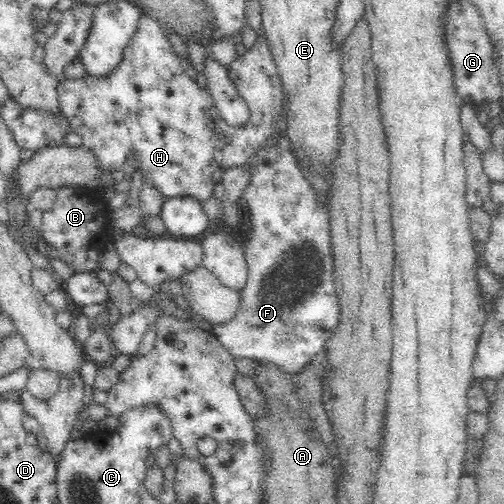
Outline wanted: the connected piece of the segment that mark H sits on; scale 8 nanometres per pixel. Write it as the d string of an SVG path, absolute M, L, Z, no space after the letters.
M142 14L139 18L135 36L131 40L131 44L125 49L124 57L122 62L118 64L117 69L114 69L108 76L105 76L105 78L94 78L84 73L84 76L79 79L65 78L63 81L59 81L56 88L59 102L58 109L63 112L63 115L70 121L70 124L73 125L73 132L81 136L83 142L81 146L91 150L96 155L97 160L99 160L99 163L104 170L118 171L122 169L126 158L133 152L136 160L135 168L141 169L143 180L148 180L148 183L154 183L156 188L160 189L160 193L163 194L165 199L170 198L170 196L191 196L202 202L213 196L214 186L221 183L222 173L226 169L238 166L238 164L244 164L244 162L246 162L248 158L252 158L254 152L257 152L260 149L260 146L274 134L274 124L276 124L276 118L278 118L280 108L282 107L283 84L281 83L281 76L277 69L277 64L271 57L270 38L266 37L266 34L258 35L254 46L248 51L240 50L238 56L227 68L232 84L245 99L245 102L249 106L249 111L251 112L249 121L244 127L234 127L230 126L221 117L221 114L214 104L213 93L206 90L206 88L200 88L196 79L189 78L183 67L180 65L180 61L180 58L178 58L174 52L174 48L171 46L171 43L166 36L166 29L163 28L156 19L152 18L152 16Z

